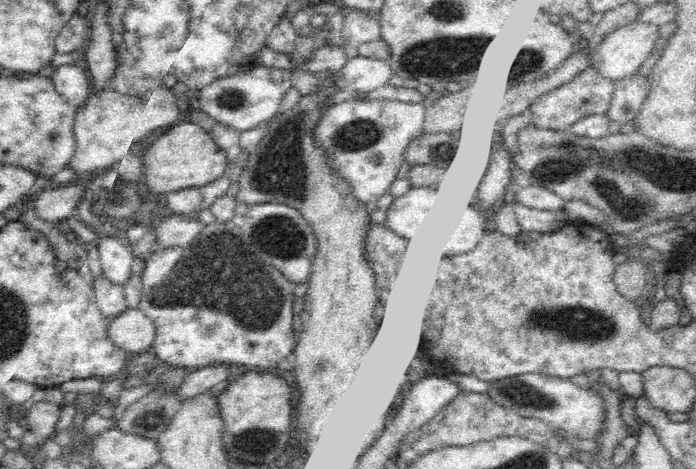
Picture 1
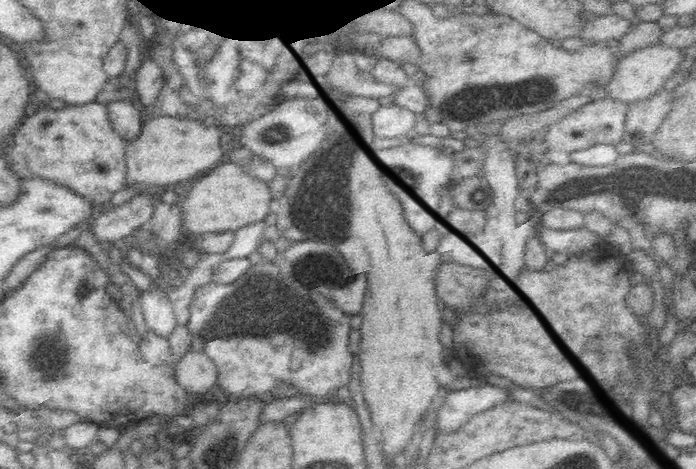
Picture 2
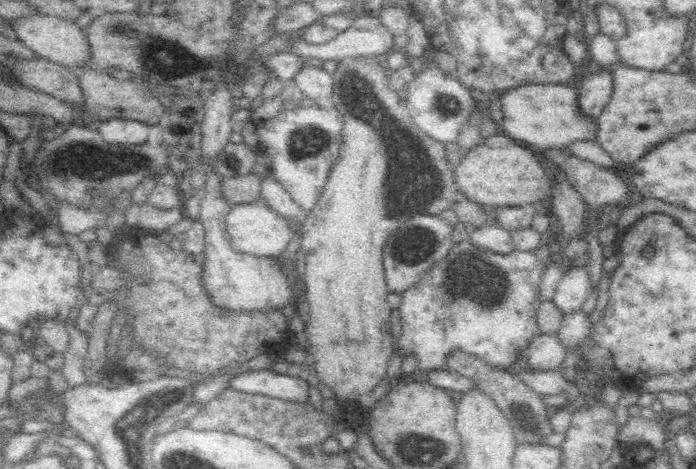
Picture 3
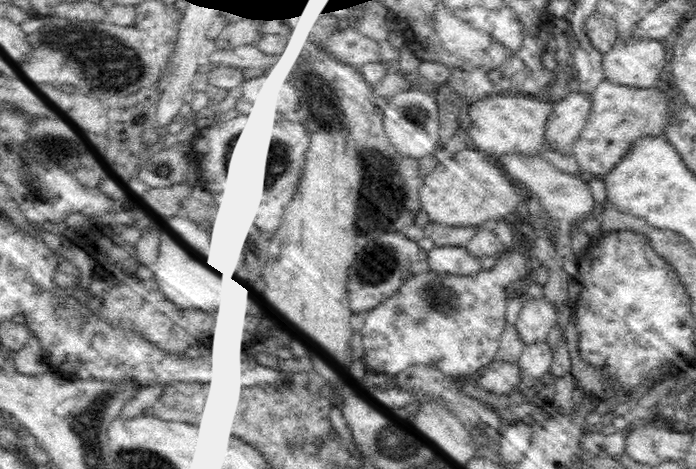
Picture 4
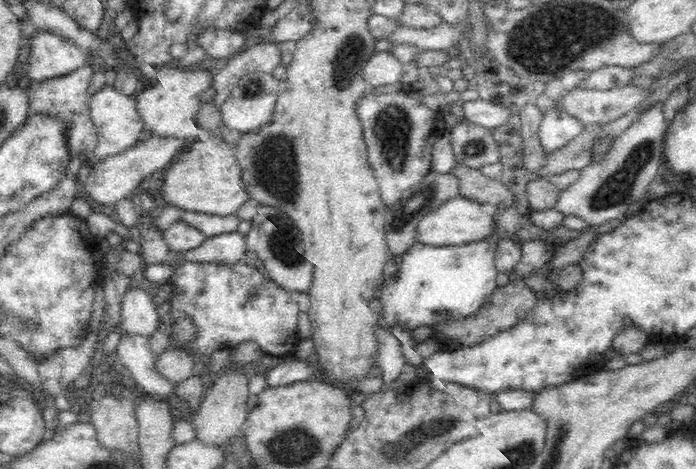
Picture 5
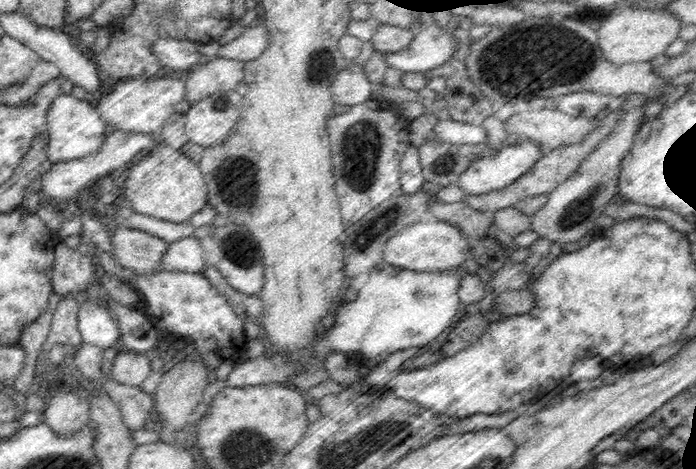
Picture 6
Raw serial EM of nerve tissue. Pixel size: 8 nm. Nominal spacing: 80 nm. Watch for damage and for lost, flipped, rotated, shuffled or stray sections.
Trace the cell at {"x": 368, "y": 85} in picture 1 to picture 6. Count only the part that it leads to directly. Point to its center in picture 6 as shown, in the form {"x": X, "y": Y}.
{"x": 350, "y": 88}

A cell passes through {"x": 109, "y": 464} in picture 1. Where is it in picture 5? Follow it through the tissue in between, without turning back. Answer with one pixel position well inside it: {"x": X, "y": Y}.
{"x": 192, "y": 460}

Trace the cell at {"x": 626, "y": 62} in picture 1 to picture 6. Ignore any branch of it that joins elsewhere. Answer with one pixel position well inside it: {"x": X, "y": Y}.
{"x": 628, "y": 36}

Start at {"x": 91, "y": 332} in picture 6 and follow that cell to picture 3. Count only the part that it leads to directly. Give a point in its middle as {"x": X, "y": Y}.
{"x": 572, "y": 290}

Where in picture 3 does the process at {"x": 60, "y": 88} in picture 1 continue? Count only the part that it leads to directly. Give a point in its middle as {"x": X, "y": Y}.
{"x": 594, "y": 91}

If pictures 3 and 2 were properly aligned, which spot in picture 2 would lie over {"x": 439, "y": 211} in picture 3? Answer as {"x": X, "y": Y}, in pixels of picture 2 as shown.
{"x": 292, "y": 236}

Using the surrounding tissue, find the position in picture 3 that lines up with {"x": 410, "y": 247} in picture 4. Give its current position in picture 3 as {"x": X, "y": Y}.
{"x": 445, "y": 227}

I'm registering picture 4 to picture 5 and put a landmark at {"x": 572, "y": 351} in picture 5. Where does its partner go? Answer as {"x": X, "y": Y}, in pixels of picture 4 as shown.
{"x": 74, "y": 351}

